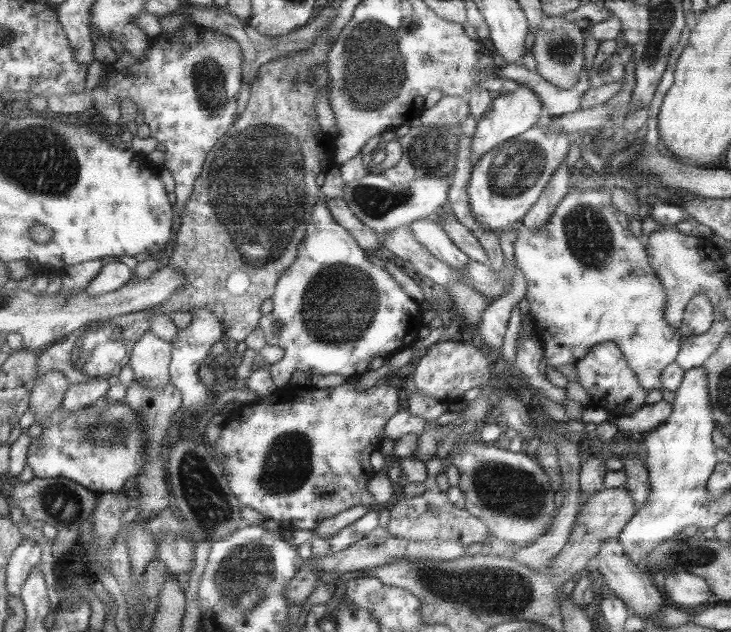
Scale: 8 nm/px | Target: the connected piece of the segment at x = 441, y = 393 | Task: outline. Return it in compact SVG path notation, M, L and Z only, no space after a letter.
M438 341L420 353L415 363L413 380L418 393L449 406L461 400L470 388L494 380L494 372L490 360L486 357L486 350L475 341Z

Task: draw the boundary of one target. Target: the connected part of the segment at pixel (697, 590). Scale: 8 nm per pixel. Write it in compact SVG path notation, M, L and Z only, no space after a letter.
M669 571L665 578L662 591L674 602L674 606L687 606L692 610L710 604L712 590L704 578L686 571Z

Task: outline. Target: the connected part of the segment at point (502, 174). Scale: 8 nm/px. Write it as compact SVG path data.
M550 116L550 118L540 118L538 120L538 122L536 122L536 124L534 126L532 126L532 128L528 128L528 130L526 130L526 132L523 132L522 134L519 134L518 136L515 136L514 138L511 138L510 140L500 142L500 144L498 146L496 146L496 148L494 148L493 150L490 150L487 154L484 154L483 158L480 158L474 164L473 172L472 172L472 175L471 175L471 178L470 178L470 181L468 184L467 194L468 194L468 199L470 202L470 209L472 210L472 216L474 216L474 219L476 220L476 222L478 222L478 224L480 224L484 229L494 231L496 233L500 233L502 231L508 230L510 228L513 228L513 227L519 225L520 222L524 219L524 216L527 214L528 209L530 209L538 201L540 194L542 194L542 192L544 191L544 188L548 185L548 182L550 181L552 174L557 170L557 167L567 158L567 153L570 148L569 147L570 137L568 134L564 134L564 132L556 132L556 130L554 130L554 128L552 128L552 126L550 126L550 119L552 119L552 117L554 117L554 116Z

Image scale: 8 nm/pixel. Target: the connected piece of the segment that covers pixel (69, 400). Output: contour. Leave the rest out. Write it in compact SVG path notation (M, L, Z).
M109 377L88 378L84 383L73 384L66 393L64 407L76 412L88 408L104 398L115 380Z

